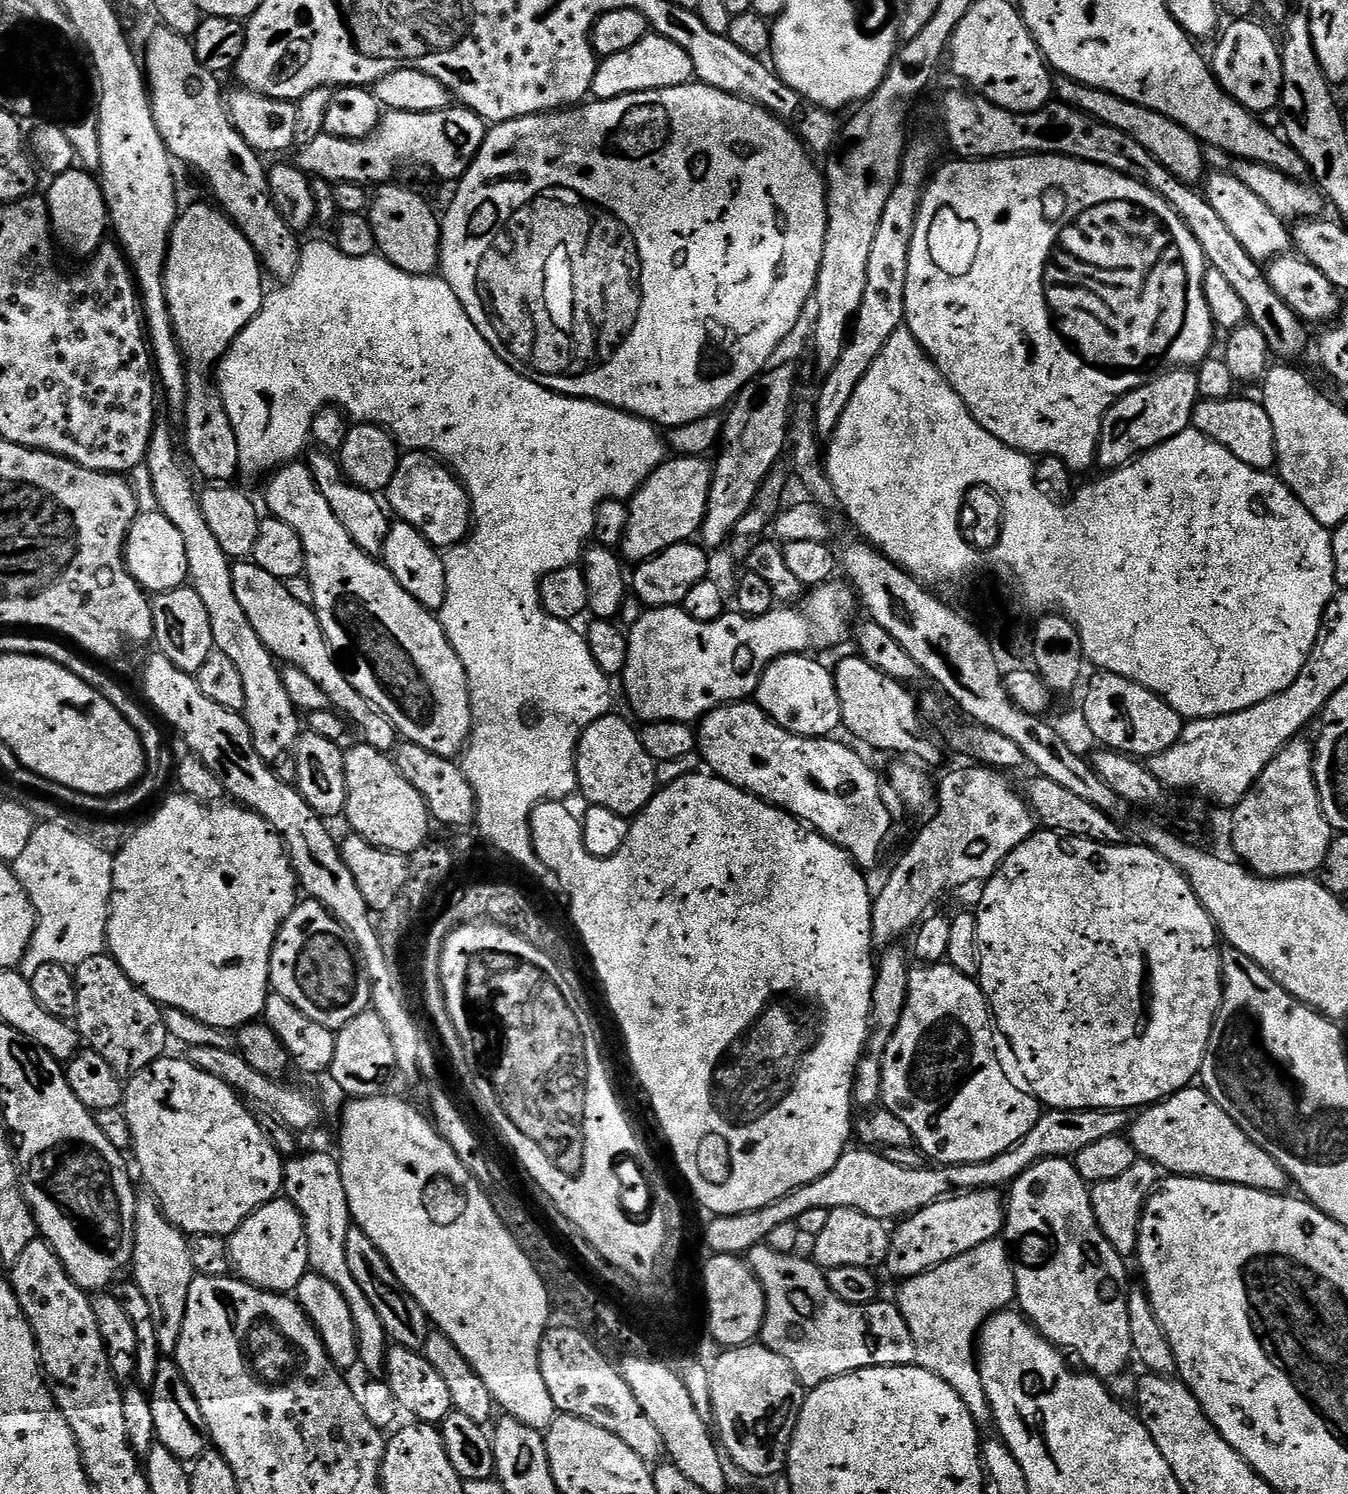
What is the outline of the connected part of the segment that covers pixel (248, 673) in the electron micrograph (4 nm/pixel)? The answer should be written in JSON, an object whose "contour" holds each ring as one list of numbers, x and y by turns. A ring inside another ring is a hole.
{"contour":[[164,422,157,423,152,429,147,468,152,475,152,492,160,503,157,504,159,512,170,518,170,522,174,522,174,526,182,534,182,540,186,542,190,586,196,591,198,598,202,598,206,614,210,614,210,630,214,634,215,651,226,654,226,658,234,662,242,678,242,686,246,686,246,702,242,715,250,726,254,750,258,750,260,757,271,768,276,769,280,779,295,781,294,753,296,743,302,735,301,713,294,706,294,702,290,702,290,694,286,694,282,668,277,657,273,656,271,650,262,642,262,638,258,638,254,626,250,626,250,618,246,618,246,610,242,610,242,602,238,602,234,595,233,561,222,550,222,546,218,546,218,538,214,538,210,526,206,526,206,514,202,514,198,488,192,485,193,473,182,455,177,433,175,436,171,426]]}

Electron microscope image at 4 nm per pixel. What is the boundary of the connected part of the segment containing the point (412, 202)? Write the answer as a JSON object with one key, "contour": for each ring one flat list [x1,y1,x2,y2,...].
{"contour":[[396,183,377,187,366,213,374,226,379,255,410,274,431,276,440,267,441,217,414,189]]}

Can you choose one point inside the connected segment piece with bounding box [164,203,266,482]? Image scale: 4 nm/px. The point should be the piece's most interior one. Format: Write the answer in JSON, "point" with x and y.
{"point":[213,285]}

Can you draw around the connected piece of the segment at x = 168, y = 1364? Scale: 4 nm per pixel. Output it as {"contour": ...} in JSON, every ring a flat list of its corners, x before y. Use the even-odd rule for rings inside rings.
{"contour":[[161,1359,150,1389,150,1399,154,1410,156,1439,161,1446,170,1450,174,1458,183,1462,195,1462,202,1453,209,1451,210,1437,206,1418,202,1418,202,1406,198,1406,198,1398,194,1398,194,1390,190,1390,175,1359]]}

